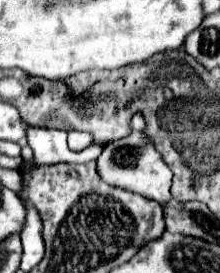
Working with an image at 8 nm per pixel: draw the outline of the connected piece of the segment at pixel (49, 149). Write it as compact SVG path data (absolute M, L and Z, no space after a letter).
M28 126L28 144L34 152L34 166L50 166L58 162L66 164L82 164L96 160L104 145L92 143L81 152L72 152L66 144L66 132L62 130L44 130Z

